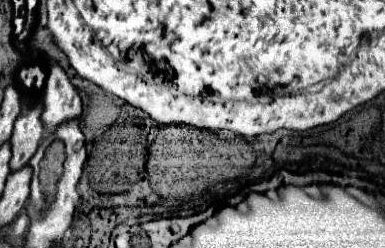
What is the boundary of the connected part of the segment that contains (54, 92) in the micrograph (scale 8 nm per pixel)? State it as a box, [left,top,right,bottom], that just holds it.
[42,65,82,135]

